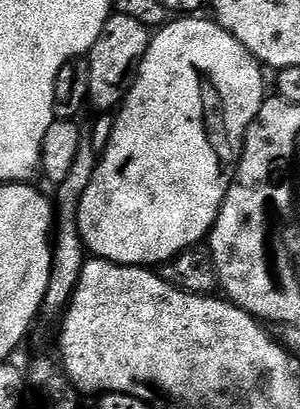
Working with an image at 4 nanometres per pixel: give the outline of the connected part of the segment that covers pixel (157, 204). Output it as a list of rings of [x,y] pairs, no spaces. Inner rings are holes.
[[[172,20],[169,26],[164,26],[160,31],[151,35],[144,55],[140,57],[140,64],[128,87],[122,105],[115,115],[116,123],[108,134],[108,143],[103,143],[102,153],[96,171],[93,173],[89,186],[81,196],[80,209],[77,212],[77,228],[85,251],[93,259],[111,264],[113,267],[133,268],[132,266],[156,266],[167,264],[172,259],[179,257],[184,251],[191,251],[199,247],[208,237],[208,231],[216,223],[220,205],[224,199],[226,189],[226,174],[224,166],[231,167],[237,161],[238,151],[243,147],[244,134],[250,124],[260,115],[260,107],[265,105],[264,78],[259,74],[257,63],[247,53],[241,52],[231,41],[223,37],[215,38],[207,34],[200,26],[195,26],[192,20]]]

